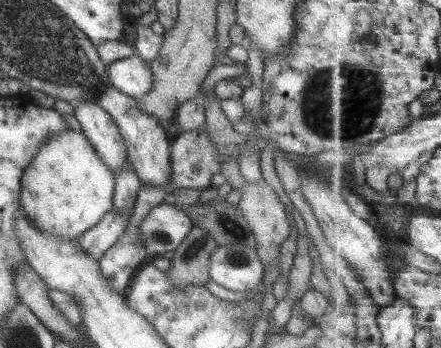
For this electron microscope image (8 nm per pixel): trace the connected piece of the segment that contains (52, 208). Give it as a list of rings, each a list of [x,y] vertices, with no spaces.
[[[66,128],[62,132],[51,134],[44,144],[39,146],[36,156],[24,168],[20,177],[19,206],[25,219],[43,234],[51,234],[70,240],[79,237],[85,230],[92,228],[102,216],[113,208],[113,190],[115,176],[101,161],[92,145],[80,131]]]

